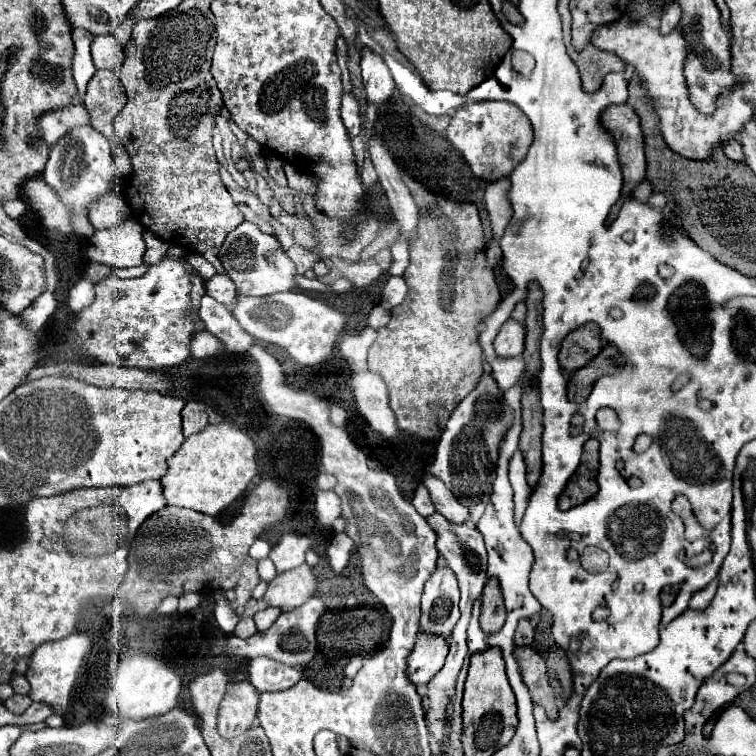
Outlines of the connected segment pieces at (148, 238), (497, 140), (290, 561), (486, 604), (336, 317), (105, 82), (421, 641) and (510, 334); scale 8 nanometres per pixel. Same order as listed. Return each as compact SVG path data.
M146 231L143 237L147 247L144 263L154 265L165 256L170 245L162 239L158 239L159 237L153 235L150 231Z
M479 101L467 103L453 115L447 133L447 141L463 155L473 175L483 181L497 181L507 177L517 163L521 163L533 143L533 129L529 119L507 101Z
M283 535L277 545L273 545L269 559L275 563L277 573L295 569L305 563L305 551L311 547L311 539L307 535Z
M489 579L483 589L483 603L481 603L481 615L479 615L481 629L491 635L499 631L505 623L505 611L503 611L503 595L499 591L499 581Z
M275 293L269 297L237 297L235 319L255 339L283 347L301 365L319 365L333 355L337 337L343 331L345 317L325 301L309 297L307 293Z
M97 71L87 83L87 93L83 95L83 105L91 117L91 125L101 131L109 141L115 139L113 119L125 107L127 97L121 79L113 71Z
M419 633L415 647L407 657L407 679L413 685L427 685L443 667L447 657L447 643L441 637Z
M509 319L503 323L499 335L493 341L493 347L499 357L517 357L523 353L523 343L525 343L525 327Z

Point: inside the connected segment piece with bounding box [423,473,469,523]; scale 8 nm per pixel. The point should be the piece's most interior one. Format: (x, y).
(445, 503)

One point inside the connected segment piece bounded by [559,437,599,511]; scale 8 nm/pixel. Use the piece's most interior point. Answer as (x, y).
(582, 486)

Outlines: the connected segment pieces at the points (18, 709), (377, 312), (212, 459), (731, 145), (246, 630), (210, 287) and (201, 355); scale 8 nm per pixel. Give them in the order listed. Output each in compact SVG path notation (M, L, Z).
M13 695L13 697L5 703L5 707L7 707L11 713L23 713L31 703L33 703L33 701L31 701L27 695L25 695L25 697L23 697L23 695Z
M371 309L371 313L369 313L369 319L367 319L367 325L371 327L371 329L381 329L381 327L385 327L387 325L387 321L389 321L389 311L385 311L385 309Z
M233 423L207 425L201 433L185 439L181 449L169 459L167 473L159 479L167 505L195 509L205 515L217 515L231 505L257 475L253 441Z
M735 139L735 141L729 141L725 147L723 147L725 155L733 161L743 161L743 149L741 149L741 143Z
M250 617L242 618L234 631L234 634L240 638L248 638L257 632L257 627L254 620Z
M217 273L215 277L207 281L207 295L223 305L231 305L237 297L237 289L235 289L235 283L231 283L227 275Z
M199 331L195 335L195 339L191 341L191 355L197 359L205 359L205 357L213 357L217 351L223 351L225 343L219 341L215 335L211 335L209 331Z

